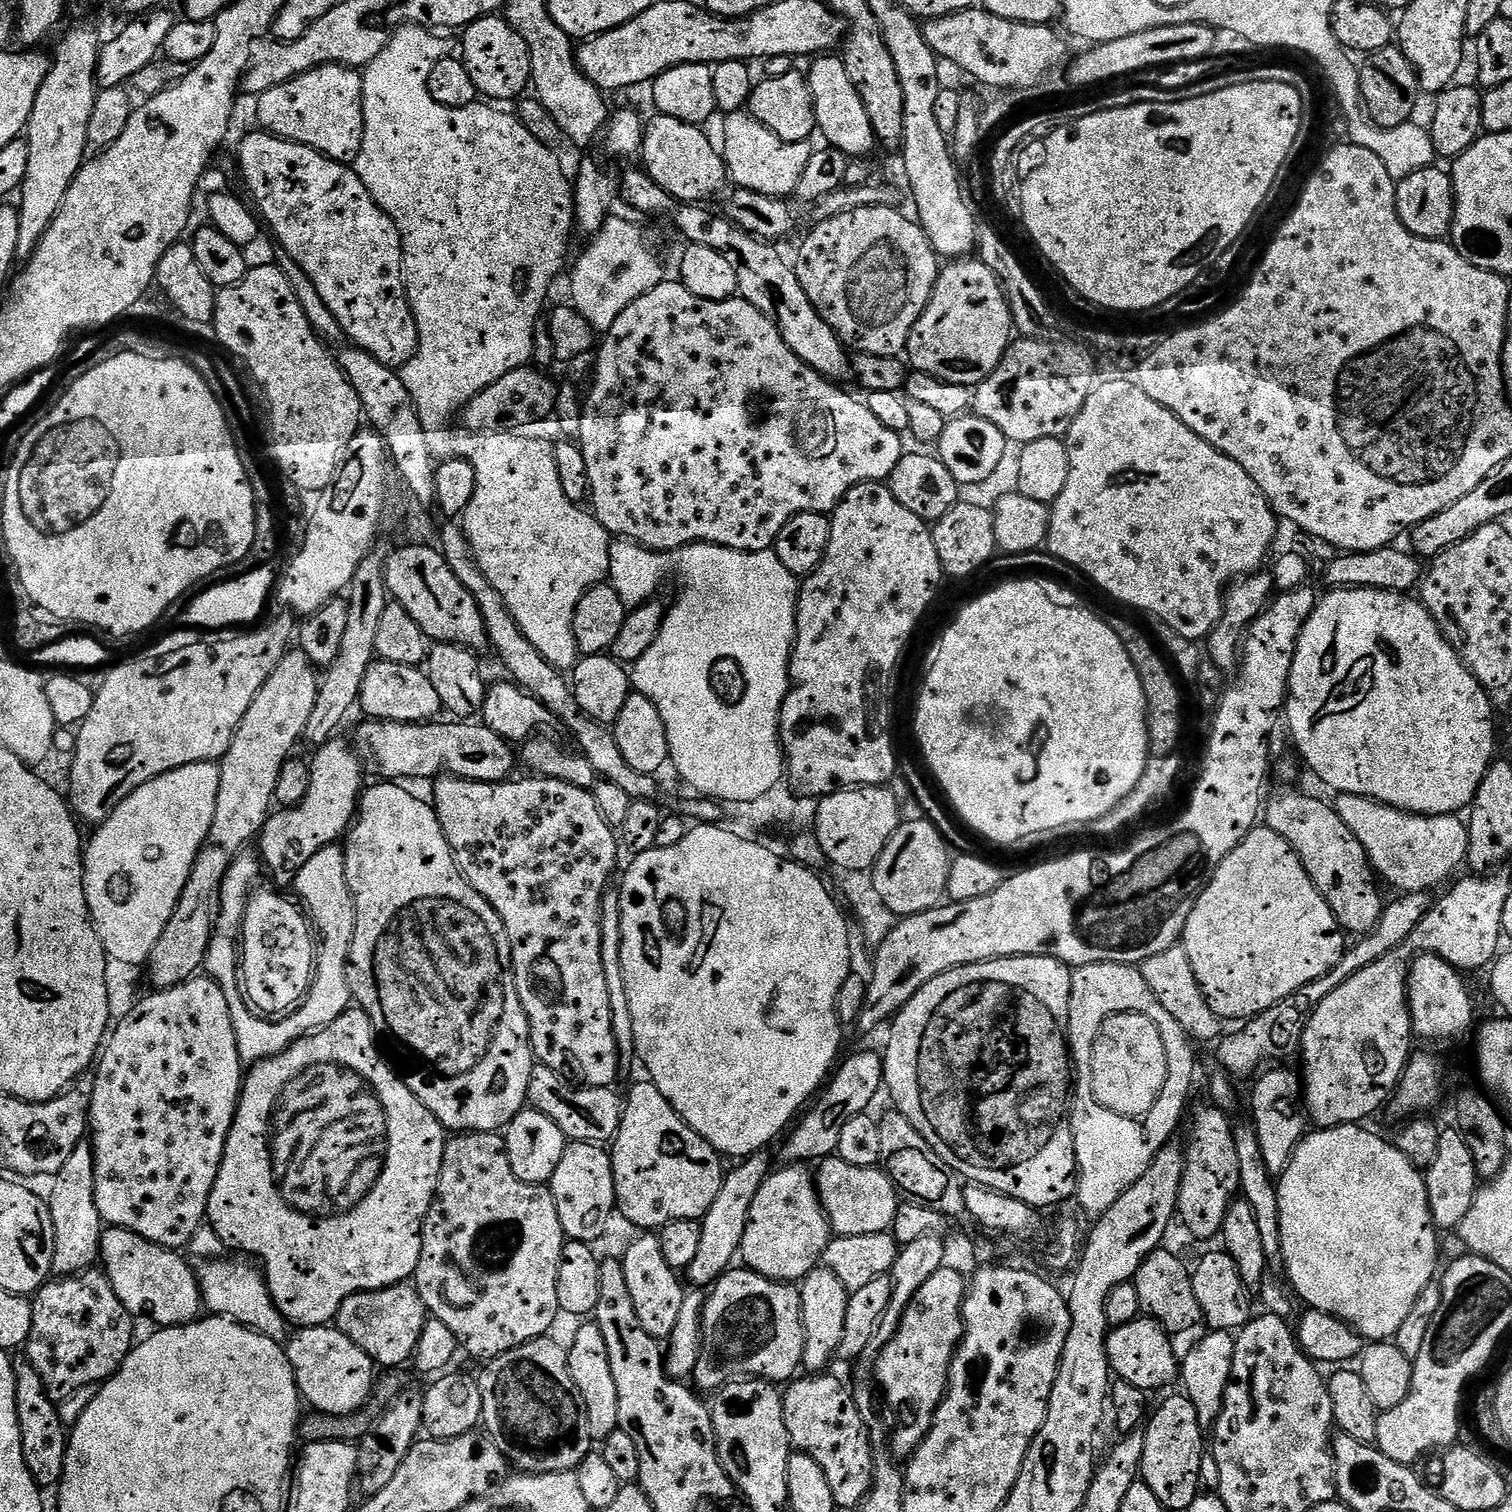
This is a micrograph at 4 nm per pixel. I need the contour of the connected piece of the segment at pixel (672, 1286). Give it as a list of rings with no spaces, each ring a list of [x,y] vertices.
[[[640,1234],[636,1241],[625,1250],[624,1256],[622,1255],[622,1263],[624,1265],[624,1273],[626,1274],[626,1287],[630,1290],[630,1298],[634,1302],[634,1311],[638,1313],[638,1322],[642,1322],[642,1330],[646,1330],[646,1334],[650,1334],[655,1338],[655,1340],[664,1342],[667,1341],[668,1337],[671,1336],[672,1331],[674,1330],[674,1325],[678,1323],[678,1314],[682,1311],[682,1302],[684,1301],[684,1294],[686,1291],[685,1285],[682,1283],[680,1285],[680,1280],[678,1277],[677,1269],[670,1266],[670,1262],[666,1262],[666,1258],[662,1255],[662,1248],[659,1235],[656,1234]]]

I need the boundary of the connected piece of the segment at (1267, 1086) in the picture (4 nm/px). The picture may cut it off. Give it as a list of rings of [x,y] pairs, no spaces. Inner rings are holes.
[[[1284,1068],[1268,1071],[1261,1071],[1255,1077],[1256,1085],[1252,1088],[1252,1120],[1256,1123],[1254,1131],[1260,1143],[1264,1165],[1273,1177],[1279,1178],[1286,1170],[1294,1150],[1306,1135],[1306,1116],[1302,1111],[1301,1077]]]

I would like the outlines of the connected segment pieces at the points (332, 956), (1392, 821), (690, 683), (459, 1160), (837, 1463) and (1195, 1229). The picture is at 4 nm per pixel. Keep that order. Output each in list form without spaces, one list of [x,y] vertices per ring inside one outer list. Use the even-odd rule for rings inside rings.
[[[339,843],[326,846],[306,862],[300,870],[300,892],[308,896],[308,904],[312,904],[312,912],[316,912],[316,920],[320,920],[320,928],[324,928],[324,952],[320,962],[320,980],[316,980],[316,992],[312,992],[310,1000],[302,1010],[287,1013],[279,1018],[265,1018],[257,1013],[246,1010],[244,998],[240,994],[240,981],[235,978],[235,970],[240,967],[240,954],[242,951],[242,929],[244,927],[244,905],[248,903],[248,897],[254,891],[252,883],[256,880],[256,864],[258,868],[258,856],[255,851],[245,850],[236,857],[236,861],[228,868],[226,878],[220,887],[220,912],[216,915],[216,927],[212,930],[210,946],[204,955],[203,971],[211,980],[216,980],[218,986],[222,986],[222,994],[226,994],[226,1006],[230,1006],[230,1018],[234,1022],[234,1034],[238,1038],[238,1054],[245,1065],[257,1064],[271,1056],[277,1056],[282,1050],[286,1050],[302,1037],[320,1029],[330,1026],[342,1013],[348,1011],[353,1003],[352,991],[348,985],[348,955],[350,946],[354,942],[354,926],[356,925],[356,903],[352,897],[352,891],[348,889],[348,883],[344,877],[344,853]]]
[[[1340,794],[1335,799],[1336,812],[1342,822],[1350,826],[1350,834],[1362,842],[1362,850],[1366,850],[1375,875],[1389,880],[1394,887],[1400,888],[1396,890],[1401,893],[1431,893],[1432,888],[1447,885],[1457,875],[1455,872],[1465,867],[1468,825],[1459,815],[1417,816],[1415,812],[1402,812],[1399,808],[1371,800],[1369,796],[1354,794]]]
[[[613,539],[610,546],[610,570],[608,580],[612,588],[622,598],[625,609],[631,610],[647,604],[649,600],[657,595],[663,580],[668,580],[677,572],[680,580],[684,583],[684,589],[676,600],[673,608],[667,609],[664,624],[660,628],[658,638],[638,658],[630,668],[630,684],[635,691],[640,692],[662,714],[662,722],[666,726],[666,738],[668,739],[668,754],[671,767],[676,767],[676,772],[693,788],[693,793],[704,798],[711,798],[717,802],[726,800],[729,805],[736,803],[748,803],[754,798],[759,798],[770,786],[783,781],[786,776],[786,765],[784,752],[780,748],[780,711],[782,702],[786,698],[790,681],[788,679],[788,662],[792,658],[792,645],[796,643],[796,602],[798,599],[798,577],[777,558],[775,551],[766,552],[739,552],[733,548],[723,548],[717,544],[687,544],[675,552],[652,552],[641,544],[632,540]]]
[[[500,1132],[456,1134],[444,1145],[444,1157],[442,1158],[440,1181],[436,1187],[436,1198],[432,1201],[430,1210],[424,1219],[422,1254],[418,1258],[414,1287],[429,1313],[435,1319],[446,1322],[446,1326],[450,1326],[450,1330],[456,1335],[457,1345],[463,1351],[465,1348],[474,1359],[481,1360],[481,1362],[497,1360],[502,1354],[523,1344],[528,1344],[531,1340],[547,1337],[551,1333],[548,1331],[551,1330],[552,1323],[555,1322],[556,1316],[561,1315],[558,1302],[558,1262],[562,1262],[562,1250],[565,1243],[566,1237],[562,1230],[562,1222],[558,1222],[558,1206],[554,1206],[551,1187],[543,1184],[527,1184],[518,1178],[518,1174],[514,1174],[514,1170],[510,1166],[504,1136]]]
[[[804,1374],[787,1385],[784,1397],[784,1421],[788,1443],[798,1452],[805,1452],[826,1474],[837,1509],[859,1509],[872,1485],[874,1447],[868,1437],[865,1413],[856,1405],[853,1389],[836,1376]]]
[[[1206,1106],[1206,1108],[1200,1108],[1192,1116],[1192,1129],[1188,1132],[1188,1144],[1184,1148],[1184,1169],[1182,1170],[1182,1182],[1180,1183],[1180,1189],[1178,1190],[1178,1202],[1176,1203],[1176,1210],[1178,1213],[1178,1220],[1184,1223],[1184,1228],[1193,1236],[1196,1240],[1208,1240],[1211,1236],[1214,1238],[1219,1237],[1223,1230],[1223,1219],[1226,1218],[1227,1210],[1232,1204],[1232,1201],[1237,1199],[1240,1192],[1240,1175],[1238,1174],[1238,1150],[1236,1149],[1236,1134],[1234,1131],[1234,1124],[1231,1124],[1229,1115],[1222,1110],[1218,1110],[1213,1106]]]

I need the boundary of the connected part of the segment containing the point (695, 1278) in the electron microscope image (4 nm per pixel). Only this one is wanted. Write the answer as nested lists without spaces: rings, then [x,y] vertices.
[[[761,1150],[752,1153],[751,1156],[743,1157],[738,1168],[733,1173],[725,1175],[718,1190],[718,1198],[714,1198],[714,1206],[710,1206],[710,1210],[702,1217],[702,1242],[698,1242],[698,1254],[686,1270],[686,1280],[687,1276],[689,1280],[687,1283],[693,1289],[711,1289],[712,1285],[733,1267],[740,1251],[742,1234],[748,1225],[754,1194],[758,1194],[762,1182],[766,1182],[766,1178],[774,1168],[774,1163],[772,1164],[768,1154],[767,1151]]]

